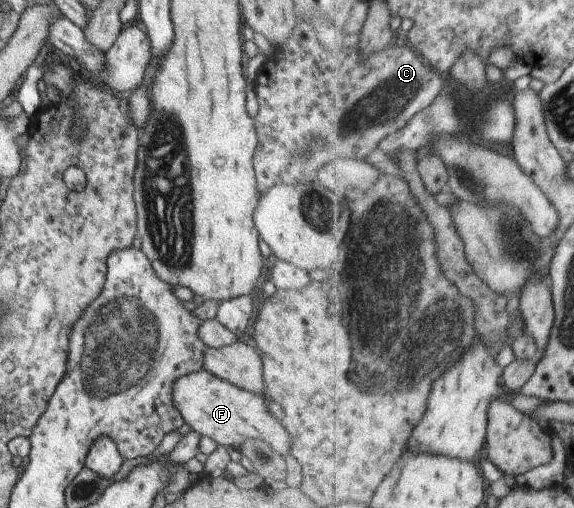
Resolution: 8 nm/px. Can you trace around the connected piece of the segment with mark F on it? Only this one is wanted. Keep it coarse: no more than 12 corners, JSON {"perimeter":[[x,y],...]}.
{"perimeter":[[203,369],[178,377],[172,402],[224,448],[261,439],[292,448],[264,395]]}

